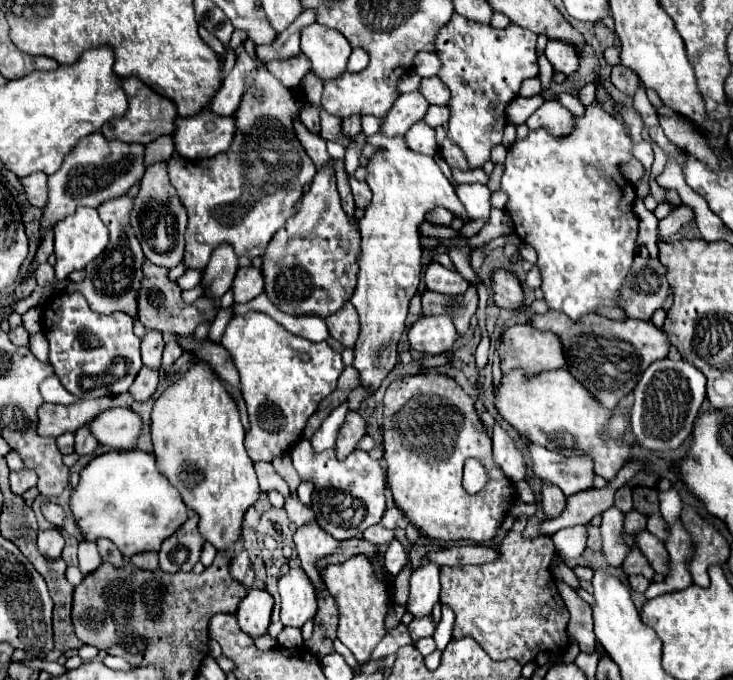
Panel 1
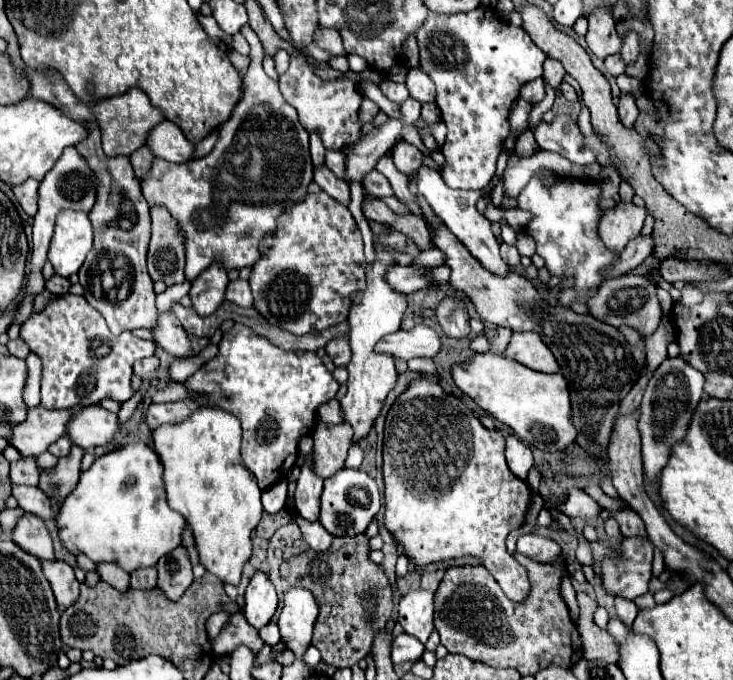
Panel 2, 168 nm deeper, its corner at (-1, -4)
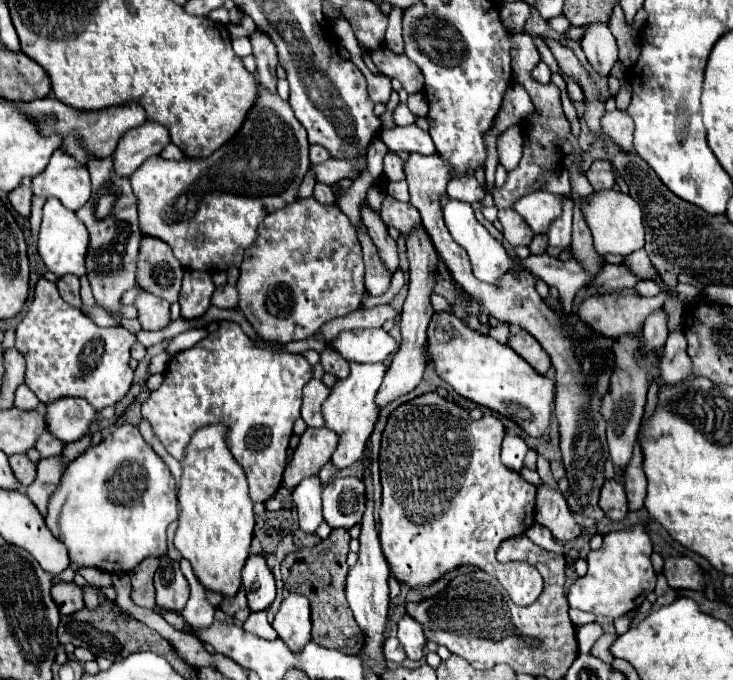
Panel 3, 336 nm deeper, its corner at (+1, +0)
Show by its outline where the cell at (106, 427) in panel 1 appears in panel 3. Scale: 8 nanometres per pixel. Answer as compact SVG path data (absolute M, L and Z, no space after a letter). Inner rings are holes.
M61 398L47 406L47 426L59 440L77 442L97 420L97 410L81 398Z

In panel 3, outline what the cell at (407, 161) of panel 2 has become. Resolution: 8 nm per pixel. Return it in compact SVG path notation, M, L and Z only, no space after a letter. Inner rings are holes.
M387 152L383 172L385 172L385 176L387 176L389 180L403 180L403 178L405 178L405 172L403 172L403 160L399 158L399 154Z

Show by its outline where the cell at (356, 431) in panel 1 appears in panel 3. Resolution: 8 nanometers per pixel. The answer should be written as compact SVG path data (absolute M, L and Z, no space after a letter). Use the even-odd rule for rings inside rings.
M307 428L293 454L291 464L283 474L283 484L295 488L303 478L317 474L333 456L337 448L337 432L329 428Z

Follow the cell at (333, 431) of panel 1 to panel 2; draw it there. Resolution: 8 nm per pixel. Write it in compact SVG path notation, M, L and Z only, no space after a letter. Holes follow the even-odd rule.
M307 462L301 468L301 476L297 480L295 508L309 522L319 520L319 496L321 496L321 492L323 492L323 478L315 476L311 464Z

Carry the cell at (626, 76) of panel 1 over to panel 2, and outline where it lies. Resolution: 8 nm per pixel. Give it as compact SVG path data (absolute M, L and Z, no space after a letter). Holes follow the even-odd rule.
M623 94L621 96L621 102L619 102L619 120L623 122L623 126L633 128L635 120L637 120L637 114L639 114L639 110L637 110L635 100L631 96Z

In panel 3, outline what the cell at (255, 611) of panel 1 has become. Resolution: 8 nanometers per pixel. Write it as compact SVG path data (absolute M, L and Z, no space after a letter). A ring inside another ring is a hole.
M253 554L247 558L247 564L243 568L243 586L251 612L261 612L271 606L275 600L275 578L267 568L263 556Z

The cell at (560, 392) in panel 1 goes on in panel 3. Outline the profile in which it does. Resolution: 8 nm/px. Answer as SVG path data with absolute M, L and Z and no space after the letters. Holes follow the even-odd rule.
M435 312L427 330L427 348L435 372L451 384L457 394L513 420L533 438L545 434L553 414L555 382L533 370L507 344L499 344L497 340L471 330L451 312Z

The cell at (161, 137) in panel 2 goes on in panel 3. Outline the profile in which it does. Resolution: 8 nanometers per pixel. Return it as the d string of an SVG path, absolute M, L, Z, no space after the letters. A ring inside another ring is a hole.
M145 122L129 130L121 138L113 154L117 172L121 172L123 176L131 176L147 158L161 154L167 144L171 144L171 138L163 124Z

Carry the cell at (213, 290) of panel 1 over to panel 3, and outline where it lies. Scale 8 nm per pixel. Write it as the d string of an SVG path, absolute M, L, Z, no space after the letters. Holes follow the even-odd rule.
M187 270L183 278L183 288L181 288L181 316L191 320L199 318L207 312L211 306L211 296L213 296L215 284L209 272L197 272L197 270Z

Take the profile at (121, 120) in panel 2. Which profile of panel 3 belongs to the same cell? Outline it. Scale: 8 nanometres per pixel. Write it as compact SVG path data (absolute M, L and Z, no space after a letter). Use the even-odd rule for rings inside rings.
M41 98L41 100L15 104L15 106L21 108L23 112L27 112L29 116L33 116L37 120L37 126L41 128L41 132L45 132L45 136L53 134L53 132L61 132L63 148L71 156L77 156L77 160L81 160L81 164L85 164L85 156L89 156L89 152L93 152L93 156L111 156L115 152L121 136L127 130L141 126L147 120L145 110L135 102L111 106L111 108L103 108L103 110L77 110L73 106L59 102L57 98ZM75 136L81 136L81 140L83 140L85 148L89 148L89 152L81 152L81 148L77 148L77 142L73 140Z

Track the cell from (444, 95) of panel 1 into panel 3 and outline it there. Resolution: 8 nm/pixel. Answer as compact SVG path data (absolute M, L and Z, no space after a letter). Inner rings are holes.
M381 46L377 52L371 52L371 60L385 76L397 78L407 90L407 94L423 92L421 70L407 56L397 56L389 48Z

